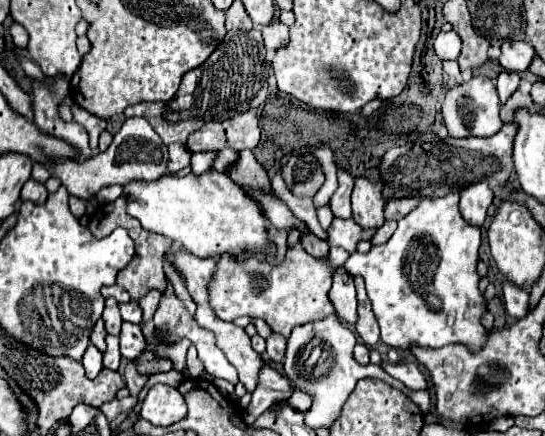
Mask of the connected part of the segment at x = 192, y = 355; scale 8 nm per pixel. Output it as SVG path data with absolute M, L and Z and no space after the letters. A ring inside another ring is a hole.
M190 346L188 360L186 360L186 378L196 378L196 376L202 374L202 370L204 370L204 366L202 366L202 362L196 356L196 348Z

